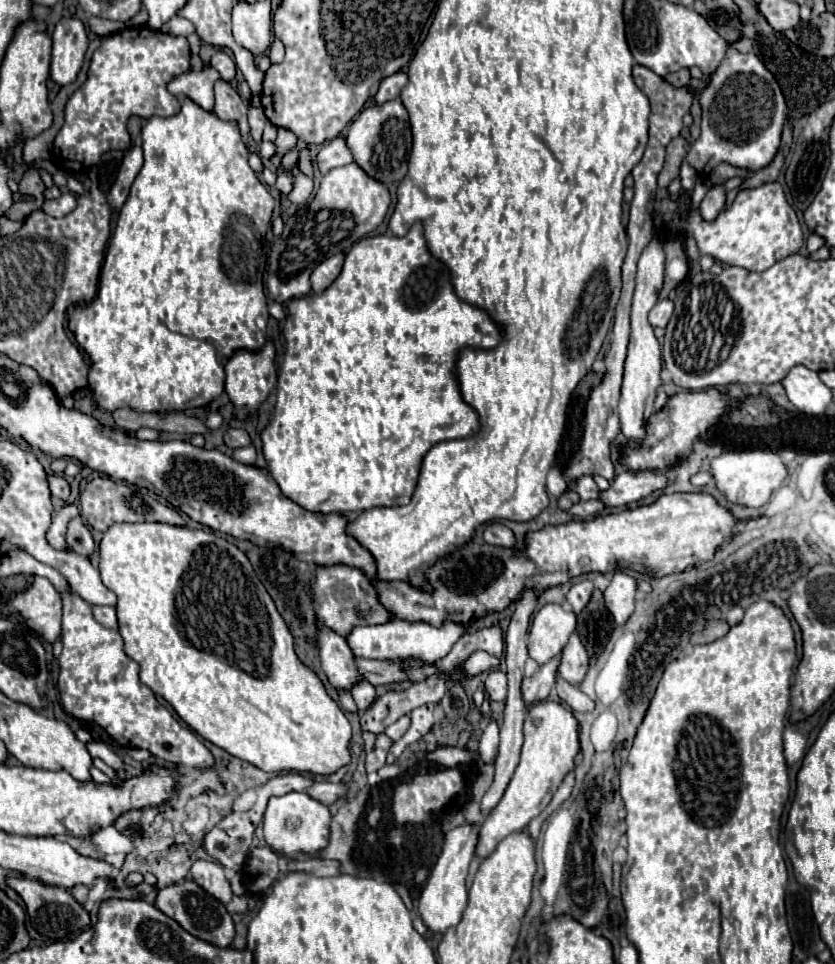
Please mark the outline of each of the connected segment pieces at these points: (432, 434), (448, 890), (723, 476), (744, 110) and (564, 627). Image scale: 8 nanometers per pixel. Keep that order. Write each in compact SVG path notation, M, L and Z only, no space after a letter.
M416 222L402 238L392 234L382 234L382 236L366 236L358 240L352 246L352 250L346 254L346 262L340 276L322 294L294 298L286 304L286 322L282 334L286 338L286 352L278 372L278 386L276 386L278 400L270 424L262 428L262 452L266 458L266 470L278 482L282 494L286 494L286 498L294 500L304 510L320 512L320 514L362 512L376 506L404 506L406 502L410 502L420 474L422 456L438 442L468 438L474 436L480 428L478 414L460 398L458 382L454 376L454 364L460 348L490 350L502 338L500 328L488 318L484 310L470 306L468 302L462 302L456 296L450 282L448 268L440 260L436 260L426 248L424 228L420 222Z
M470 824L450 830L444 838L442 854L438 856L438 860L428 876L428 882L420 894L420 900L418 900L418 912L422 916L422 922L434 936L444 934L450 926L456 926L462 918L462 912L468 902L468 892L466 892L468 864L472 860L476 840L478 840L478 826L470 826Z
M732 450L722 452L718 458L710 462L710 474L716 482L716 488L728 502L748 508L760 508L768 502L770 494L778 486L782 486L788 472L786 466L780 462L778 454L772 450L742 450L742 452Z
M728 48L724 60L710 76L708 86L700 94L702 132L686 154L686 162L706 178L718 164L728 162L738 168L766 168L778 148L782 124L786 120L786 102L774 76L754 54L742 54Z
M546 604L540 608L528 632L528 654L538 664L546 664L562 652L568 636L576 628L576 616L558 604Z

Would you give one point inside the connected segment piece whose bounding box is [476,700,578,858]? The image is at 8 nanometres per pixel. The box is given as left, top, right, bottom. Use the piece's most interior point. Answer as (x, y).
(550, 741)

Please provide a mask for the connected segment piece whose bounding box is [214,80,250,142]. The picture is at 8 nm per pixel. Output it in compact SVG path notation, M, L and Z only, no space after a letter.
M218 80L214 84L214 92L216 92L216 106L214 106L216 116L226 122L236 122L244 142L250 142L250 130L248 130L248 122L246 122L248 106L242 102L238 92L222 80Z

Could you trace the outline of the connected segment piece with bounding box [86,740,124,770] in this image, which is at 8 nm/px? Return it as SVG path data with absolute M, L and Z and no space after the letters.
M92 740L92 742L88 742L86 746L88 746L88 750L90 750L90 754L92 754L94 758L104 760L104 762L106 762L108 766L112 766L114 770L122 770L122 768L124 768L124 760L122 760L122 756L116 754L112 748L108 748L104 742L100 742L100 740Z

